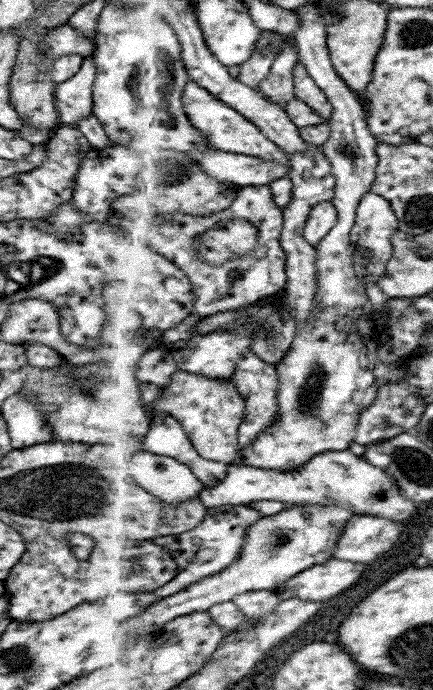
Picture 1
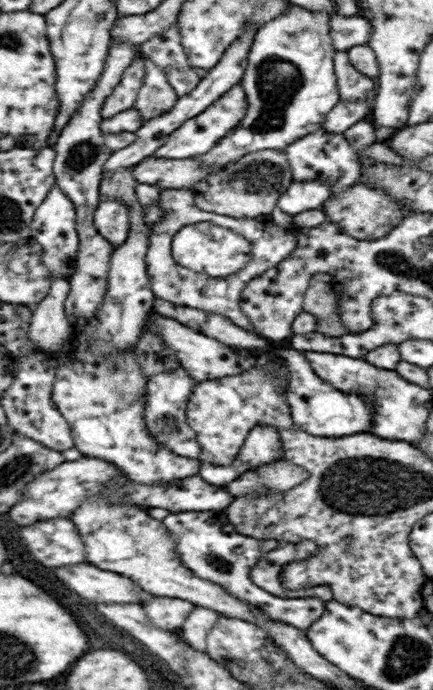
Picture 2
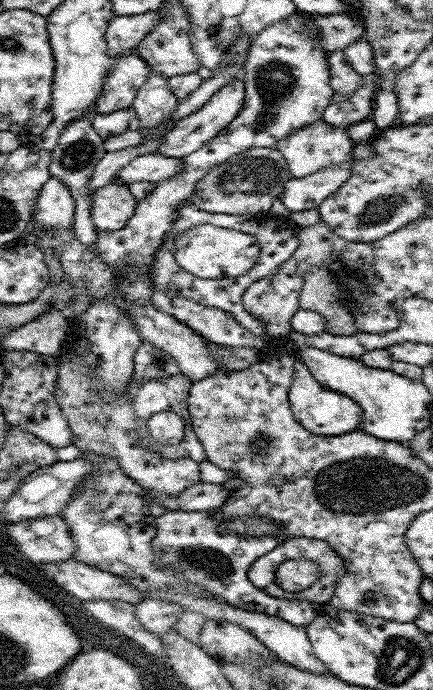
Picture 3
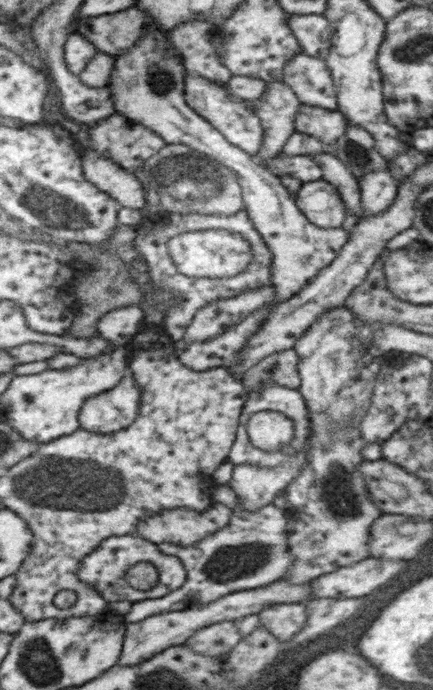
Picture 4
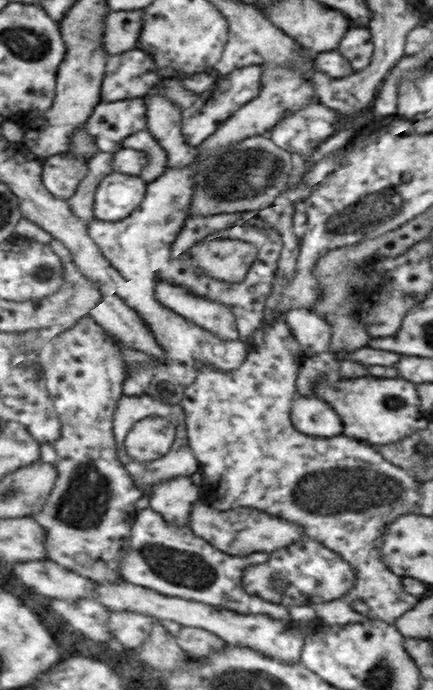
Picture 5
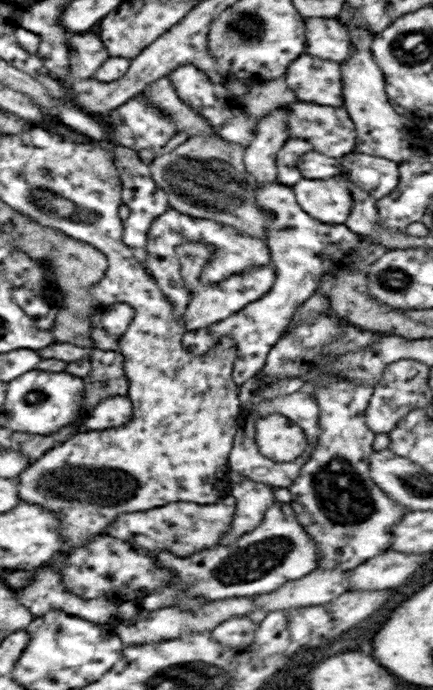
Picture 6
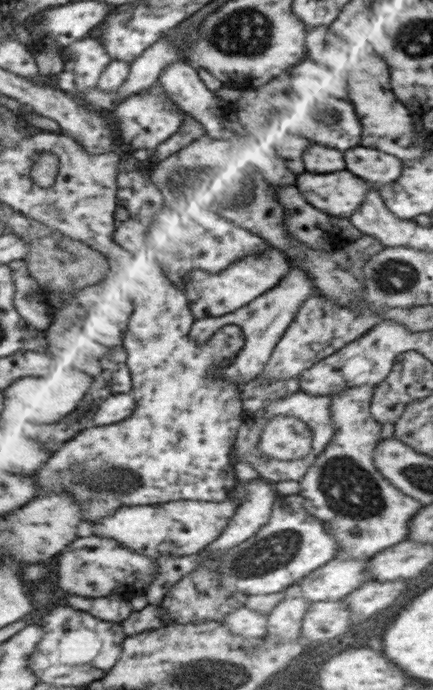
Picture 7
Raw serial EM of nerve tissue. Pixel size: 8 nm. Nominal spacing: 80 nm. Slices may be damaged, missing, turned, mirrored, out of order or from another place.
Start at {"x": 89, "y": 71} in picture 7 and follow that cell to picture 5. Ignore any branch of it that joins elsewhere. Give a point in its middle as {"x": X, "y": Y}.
{"x": 357, "y": 47}

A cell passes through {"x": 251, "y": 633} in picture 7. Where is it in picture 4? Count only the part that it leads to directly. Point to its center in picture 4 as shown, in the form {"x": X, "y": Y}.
{"x": 216, "y": 640}

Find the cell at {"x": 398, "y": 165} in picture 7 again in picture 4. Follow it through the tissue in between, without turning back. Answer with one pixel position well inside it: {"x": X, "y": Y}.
{"x": 378, "y": 190}

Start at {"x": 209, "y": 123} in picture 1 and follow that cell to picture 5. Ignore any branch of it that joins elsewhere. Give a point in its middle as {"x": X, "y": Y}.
{"x": 228, "y": 94}

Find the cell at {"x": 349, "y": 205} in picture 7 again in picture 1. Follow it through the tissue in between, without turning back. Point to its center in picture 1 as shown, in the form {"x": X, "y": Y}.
{"x": 323, "y": 217}

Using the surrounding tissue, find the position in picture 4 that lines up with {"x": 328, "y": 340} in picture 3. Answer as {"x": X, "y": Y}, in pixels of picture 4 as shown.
{"x": 104, "y": 340}

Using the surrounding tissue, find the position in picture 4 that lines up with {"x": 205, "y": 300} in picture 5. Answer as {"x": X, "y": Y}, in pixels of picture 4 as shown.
{"x": 219, "y": 295}

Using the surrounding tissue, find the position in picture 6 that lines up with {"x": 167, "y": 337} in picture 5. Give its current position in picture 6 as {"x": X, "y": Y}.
{"x": 257, "y": 332}

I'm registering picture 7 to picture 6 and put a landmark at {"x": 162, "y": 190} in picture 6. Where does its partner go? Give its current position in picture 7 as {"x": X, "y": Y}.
{"x": 159, "y": 196}

